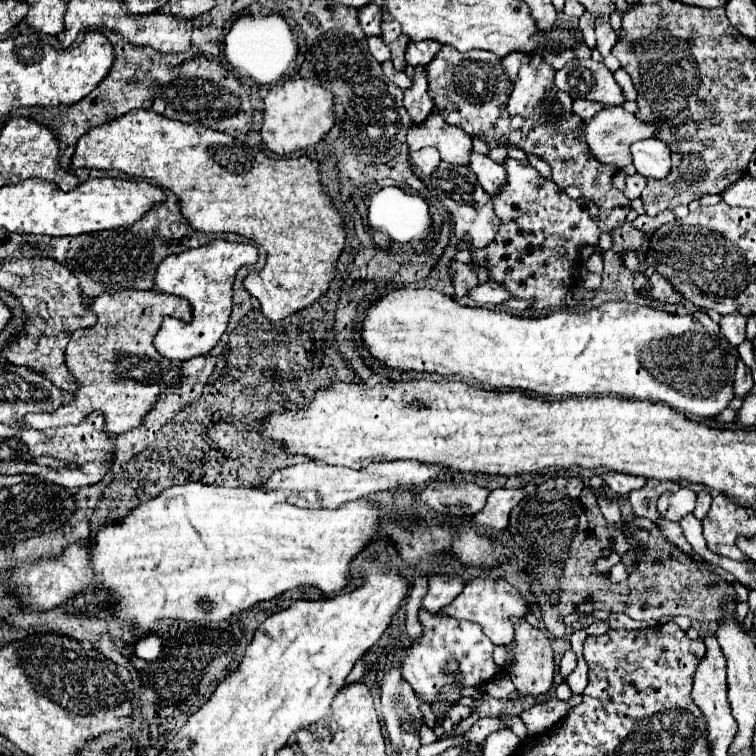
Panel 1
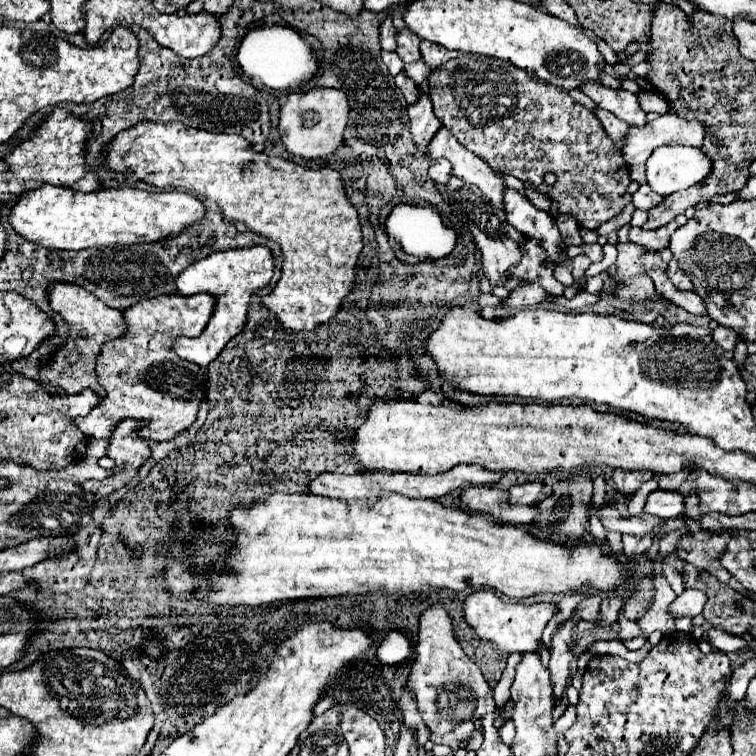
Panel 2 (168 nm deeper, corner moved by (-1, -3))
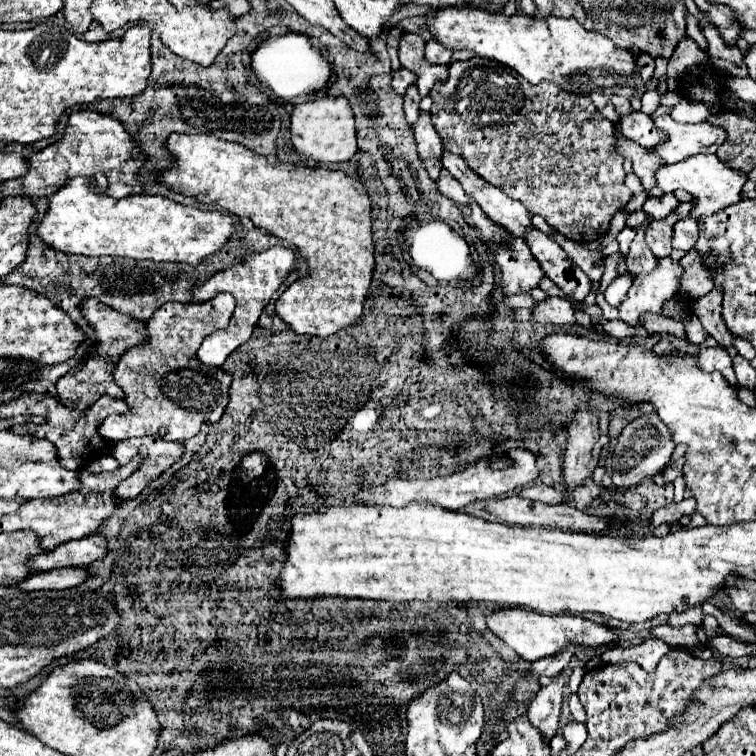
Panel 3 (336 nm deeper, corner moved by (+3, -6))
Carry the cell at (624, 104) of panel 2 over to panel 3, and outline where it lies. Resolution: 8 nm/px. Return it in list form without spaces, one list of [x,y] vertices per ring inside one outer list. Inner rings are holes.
[[[640,110],[622,114],[618,120],[618,128],[626,138],[634,140],[636,144],[640,144],[644,148],[652,148],[652,146],[660,144],[662,140],[666,140],[666,136],[654,128],[654,122],[650,120],[650,116]]]

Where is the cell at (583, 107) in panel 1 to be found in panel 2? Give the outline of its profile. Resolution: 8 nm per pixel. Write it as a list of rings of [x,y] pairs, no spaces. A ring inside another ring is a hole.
[[[600,107],[594,109],[594,113],[600,117],[600,123],[604,125],[608,137],[614,141],[614,145],[618,147],[618,151],[622,151],[622,147],[624,147],[624,137],[626,137],[626,135],[622,135],[622,133],[628,131],[626,121],[620,121],[616,115],[612,115],[610,111],[600,109]]]

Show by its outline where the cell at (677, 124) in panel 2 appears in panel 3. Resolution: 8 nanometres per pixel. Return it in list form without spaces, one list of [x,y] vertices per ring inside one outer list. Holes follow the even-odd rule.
[[[658,116],[654,120],[660,132],[666,132],[666,140],[658,148],[650,148],[652,154],[660,156],[664,162],[680,162],[694,154],[712,154],[726,140],[726,132],[708,122],[682,124],[674,122],[670,116]]]

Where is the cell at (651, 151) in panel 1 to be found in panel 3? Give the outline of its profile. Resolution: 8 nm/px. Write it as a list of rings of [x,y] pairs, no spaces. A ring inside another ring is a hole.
[[[698,154],[698,156],[690,156],[676,164],[664,164],[654,172],[654,178],[656,178],[656,186],[664,192],[674,192],[680,188],[680,190],[686,190],[688,194],[692,194],[700,202],[690,212],[690,216],[694,216],[694,218],[710,216],[714,212],[718,212],[720,208],[738,202],[740,190],[746,182],[744,174],[738,174],[732,168],[728,168],[722,160],[718,160],[716,154]],[[708,200],[710,200],[710,204],[708,204]]]

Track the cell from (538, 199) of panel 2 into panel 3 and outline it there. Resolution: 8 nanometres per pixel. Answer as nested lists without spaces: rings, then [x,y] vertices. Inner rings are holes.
[[[554,230],[553,239],[566,250],[566,254],[574,260],[574,264],[578,264],[582,268],[582,272],[586,272],[586,276],[592,280],[592,282],[598,282],[602,278],[602,264],[600,264],[600,252],[594,252],[594,250],[588,250],[586,246],[580,246],[576,244],[574,240],[564,238],[560,232]]]

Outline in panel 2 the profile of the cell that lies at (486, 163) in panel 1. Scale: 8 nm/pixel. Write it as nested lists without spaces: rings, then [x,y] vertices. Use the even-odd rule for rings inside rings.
[[[506,189],[504,193],[504,213],[512,227],[516,227],[528,239],[534,239],[542,245],[542,249],[554,265],[564,263],[566,245],[560,237],[556,221],[548,213],[536,209],[528,199],[524,199],[514,189]]]

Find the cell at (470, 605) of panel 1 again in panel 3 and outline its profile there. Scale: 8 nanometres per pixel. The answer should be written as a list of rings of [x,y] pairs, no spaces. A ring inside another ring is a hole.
[[[520,608],[494,610],[492,614],[486,616],[486,624],[498,638],[502,638],[510,648],[514,648],[522,660],[528,660],[528,662],[534,662],[544,656],[552,656],[552,654],[560,652],[562,646],[570,640],[580,646],[600,648],[610,642],[616,642],[616,638],[618,638],[616,632],[612,632],[610,628],[596,624],[592,620],[586,620],[582,616],[572,616],[572,614],[546,616],[546,614],[538,614],[538,612],[526,612]]]

